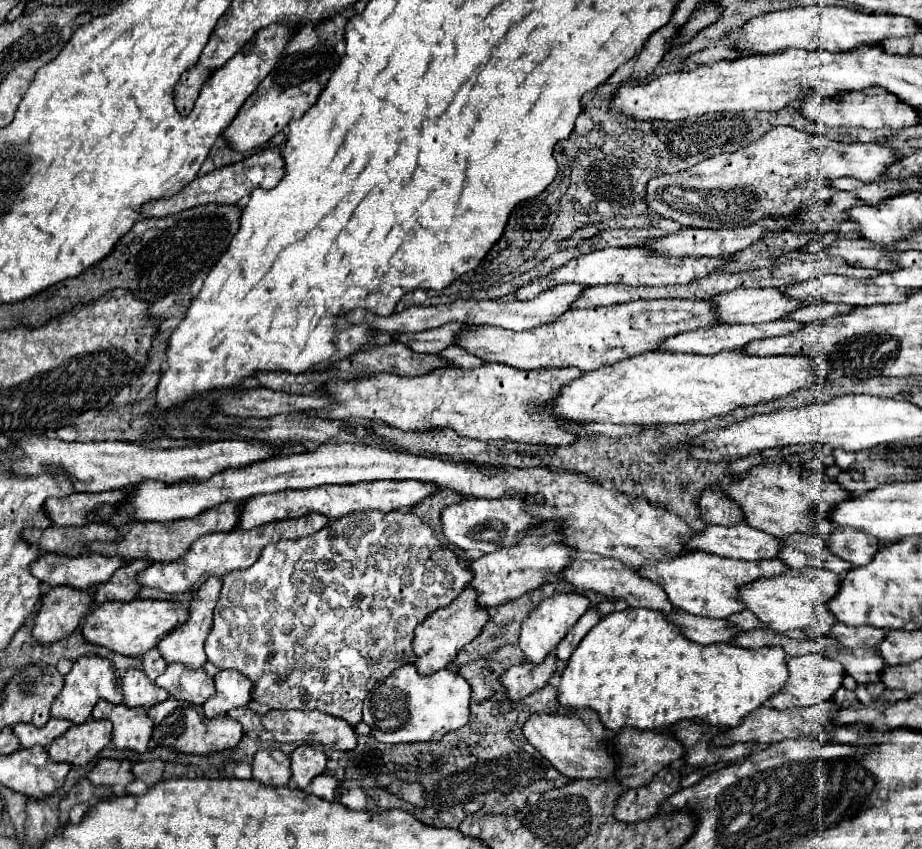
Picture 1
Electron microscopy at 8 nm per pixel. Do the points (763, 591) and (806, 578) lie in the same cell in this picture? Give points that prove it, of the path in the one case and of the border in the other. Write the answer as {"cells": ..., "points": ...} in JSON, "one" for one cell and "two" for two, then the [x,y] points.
{"cells":"one","points":[[788,579],[800,582]]}

